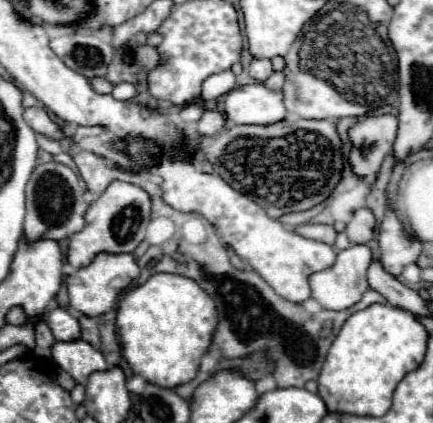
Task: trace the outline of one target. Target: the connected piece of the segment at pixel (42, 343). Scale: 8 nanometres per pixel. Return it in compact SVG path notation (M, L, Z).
M45 321L37 323L35 339L37 339L37 341L35 341L37 349L51 349L51 345L55 343L55 339L53 339L53 335L51 335L51 329L47 327L47 323L45 323Z

